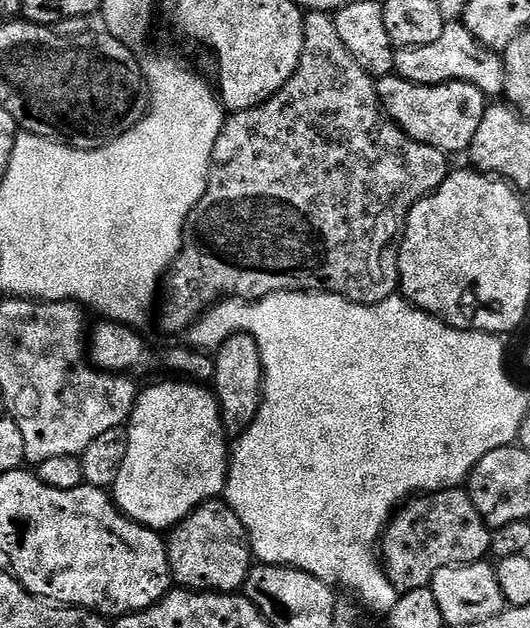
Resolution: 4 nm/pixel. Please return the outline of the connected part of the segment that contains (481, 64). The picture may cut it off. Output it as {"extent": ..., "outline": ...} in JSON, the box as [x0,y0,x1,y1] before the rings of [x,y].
{"extent":[394,20,504,96],"outline":[[[460,20],[445,24],[442,36],[434,40],[434,44],[397,49],[394,74],[397,78],[405,78],[423,86],[437,86],[443,82],[465,82],[474,84],[474,88],[478,88],[486,96],[500,96],[504,92],[503,57],[497,51],[483,46]]]}

